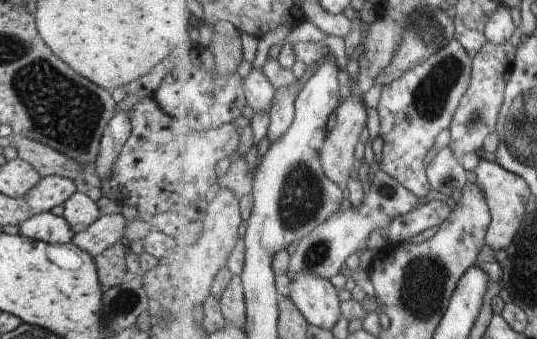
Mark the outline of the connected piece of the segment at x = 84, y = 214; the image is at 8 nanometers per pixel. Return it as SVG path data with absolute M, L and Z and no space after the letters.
M75 192L63 203L63 217L75 232L83 231L99 219L97 202L83 192Z

